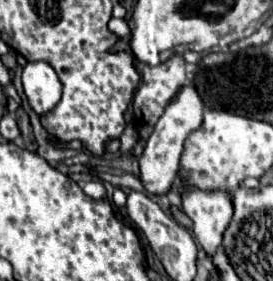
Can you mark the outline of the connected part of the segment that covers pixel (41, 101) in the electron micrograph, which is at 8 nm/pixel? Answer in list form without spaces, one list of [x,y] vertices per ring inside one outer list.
[[[31,62],[23,68],[23,92],[29,106],[39,114],[49,114],[61,100],[61,82],[47,62]]]

